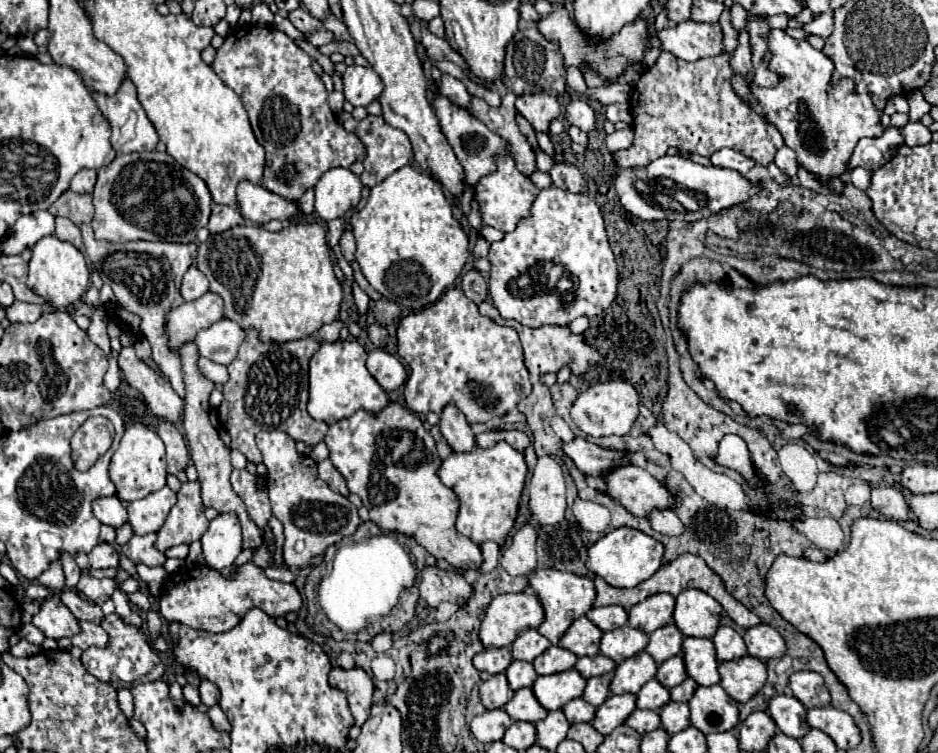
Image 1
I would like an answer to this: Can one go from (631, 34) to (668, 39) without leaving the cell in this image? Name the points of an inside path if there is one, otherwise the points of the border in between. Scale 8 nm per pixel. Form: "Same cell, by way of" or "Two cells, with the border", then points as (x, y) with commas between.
Two cells, with the border (643, 64), (644, 51), (647, 50), (648, 47), (657, 46), (658, 44), (657, 35)

